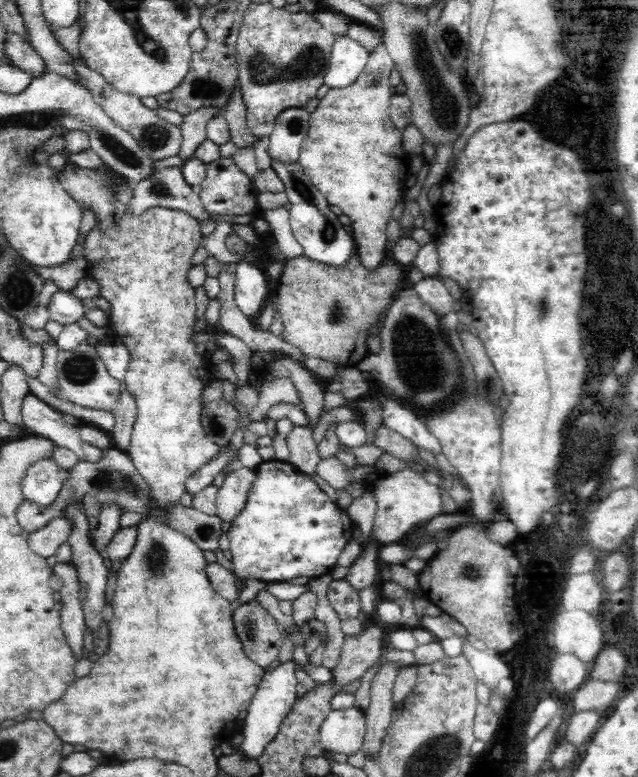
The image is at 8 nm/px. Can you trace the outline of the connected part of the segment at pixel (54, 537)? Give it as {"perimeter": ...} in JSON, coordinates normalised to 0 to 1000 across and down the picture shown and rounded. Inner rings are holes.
{"perimeter":[[[99,665],[78,669],[72,677],[45,686],[44,701],[58,716],[86,716],[94,703],[107,699],[110,673]]]}

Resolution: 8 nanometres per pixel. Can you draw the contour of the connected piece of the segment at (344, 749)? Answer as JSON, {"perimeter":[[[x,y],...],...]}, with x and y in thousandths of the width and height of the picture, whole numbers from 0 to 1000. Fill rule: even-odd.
{"perimeter":[[[558,910],[517,915],[500,934],[508,968],[558,970],[567,963],[574,932],[572,918]]]}

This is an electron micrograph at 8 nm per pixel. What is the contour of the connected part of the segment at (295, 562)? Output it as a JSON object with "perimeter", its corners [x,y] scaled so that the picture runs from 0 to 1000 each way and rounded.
{"perimeter":[[[426,591],[406,597],[400,606],[400,616],[387,638],[384,653],[362,672],[356,685],[364,712],[364,726],[373,750],[387,745],[401,745],[412,750],[450,749],[459,744],[476,741],[492,745],[517,739],[528,728],[528,721],[541,703],[553,692],[553,672],[545,660],[531,653],[498,625],[494,614],[466,604],[453,593]]]}

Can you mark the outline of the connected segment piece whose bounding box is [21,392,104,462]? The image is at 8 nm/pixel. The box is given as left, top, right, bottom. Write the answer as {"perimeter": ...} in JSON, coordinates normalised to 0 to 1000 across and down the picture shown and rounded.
{"perimeter":[[[50,505],[38,511],[33,532],[36,548],[45,559],[66,560],[88,575],[108,577],[119,583],[124,593],[160,592],[163,578],[132,569],[125,564],[122,548],[105,546],[89,528]]]}

